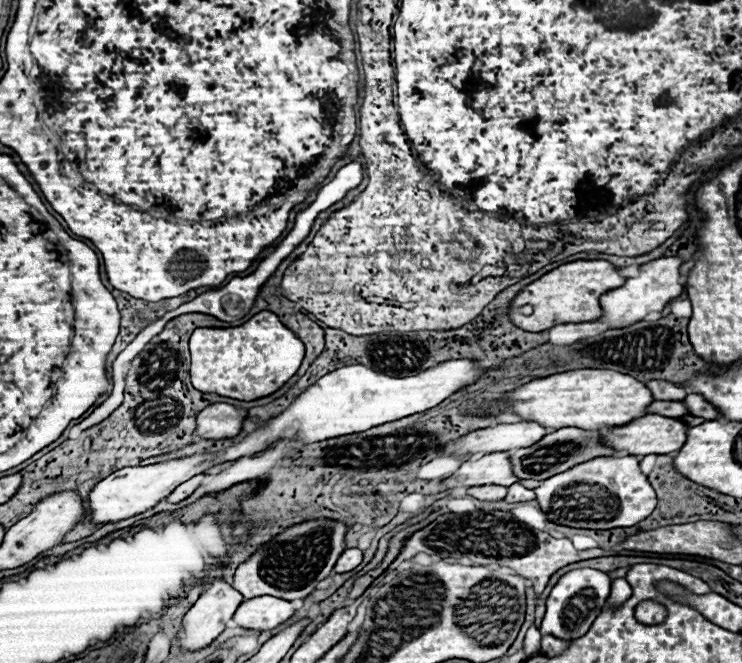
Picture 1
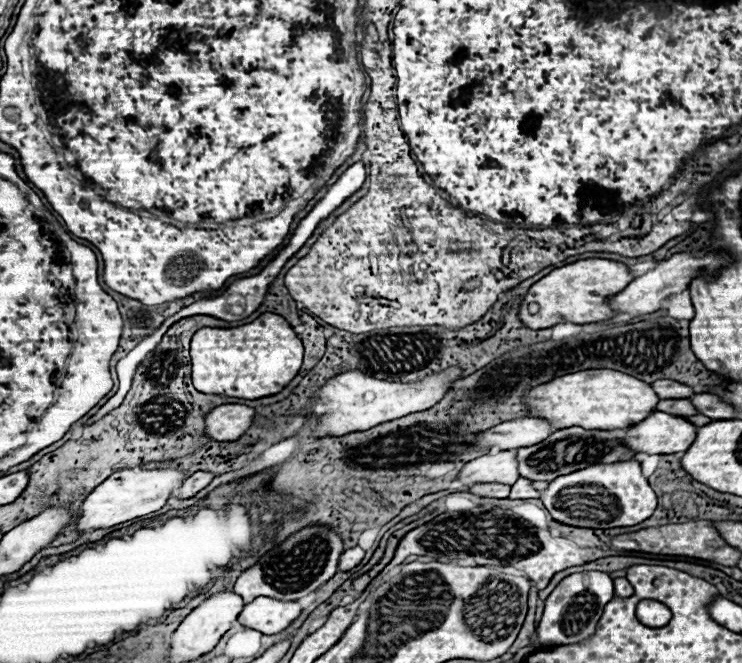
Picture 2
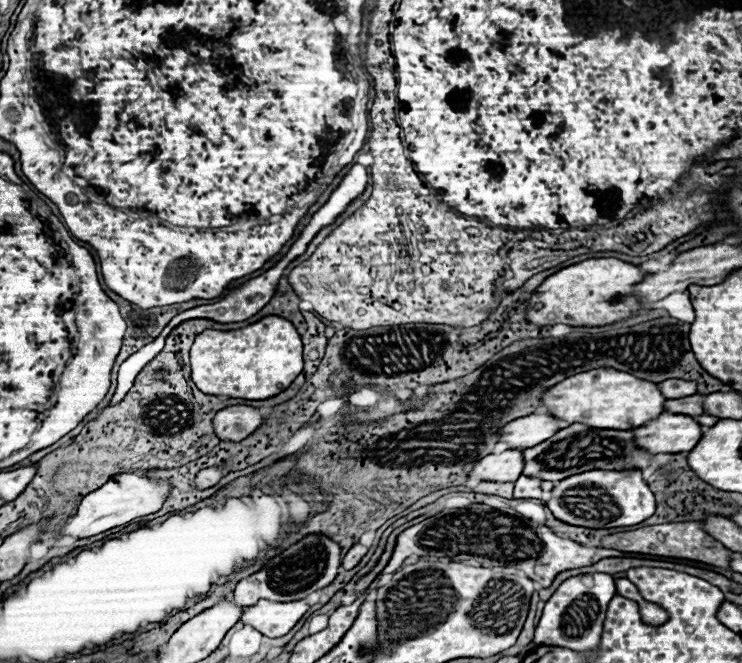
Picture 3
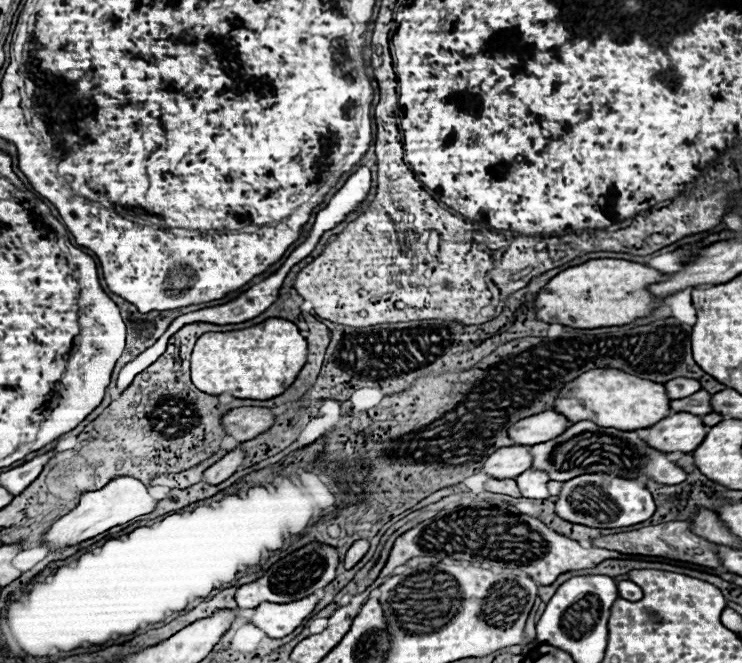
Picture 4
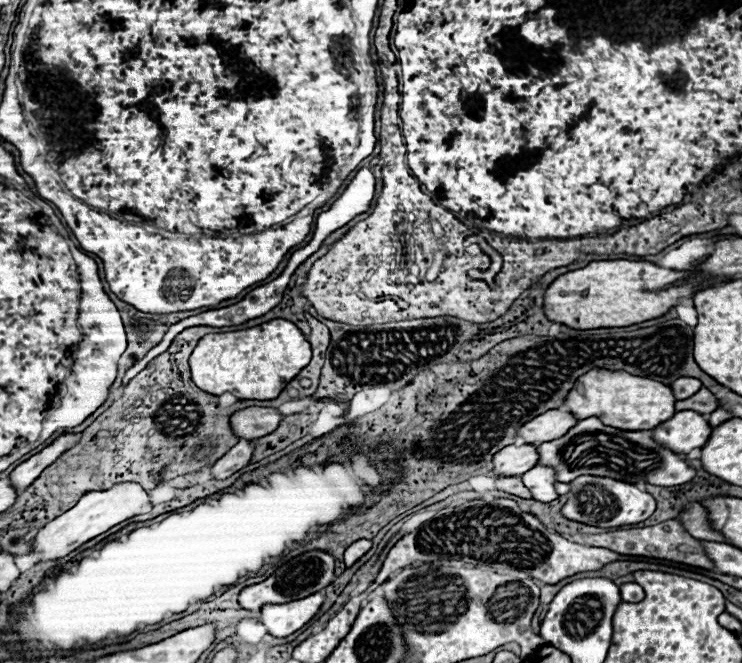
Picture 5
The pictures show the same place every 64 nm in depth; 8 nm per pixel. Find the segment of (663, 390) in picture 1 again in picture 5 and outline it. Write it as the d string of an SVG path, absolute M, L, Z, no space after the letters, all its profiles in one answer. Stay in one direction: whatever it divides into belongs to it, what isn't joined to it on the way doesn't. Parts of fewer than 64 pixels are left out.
M678 378L676 382L672 382L676 400L686 400L692 394L696 394L700 388L702 388L702 382L698 378Z

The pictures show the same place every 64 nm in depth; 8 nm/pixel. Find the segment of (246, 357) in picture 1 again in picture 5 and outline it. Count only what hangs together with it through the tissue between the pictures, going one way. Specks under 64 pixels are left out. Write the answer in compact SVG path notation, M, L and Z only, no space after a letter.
M278 318L248 330L206 334L190 356L190 368L194 384L208 394L230 392L240 400L274 400L308 366L310 358L312 350L302 332L292 322Z

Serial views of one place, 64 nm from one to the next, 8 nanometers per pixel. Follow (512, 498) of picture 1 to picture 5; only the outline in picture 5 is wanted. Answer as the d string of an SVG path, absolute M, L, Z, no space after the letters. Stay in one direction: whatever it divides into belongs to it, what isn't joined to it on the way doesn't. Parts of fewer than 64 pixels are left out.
M538 464L536 468L532 468L532 470L528 470L526 474L522 474L522 480L524 480L524 484L532 490L534 500L548 504L548 502L552 502L552 500L558 498L558 492L556 492L556 488L554 488L554 484L558 482L554 468L550 468L550 466L540 466L540 464Z

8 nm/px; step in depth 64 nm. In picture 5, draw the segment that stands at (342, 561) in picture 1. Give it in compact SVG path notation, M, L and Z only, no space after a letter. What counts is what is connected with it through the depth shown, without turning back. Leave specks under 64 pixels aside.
M360 540L360 542L354 542L352 546L348 546L348 550L344 552L346 566L352 566L356 560L360 560L370 550L370 546L372 546L370 540Z

